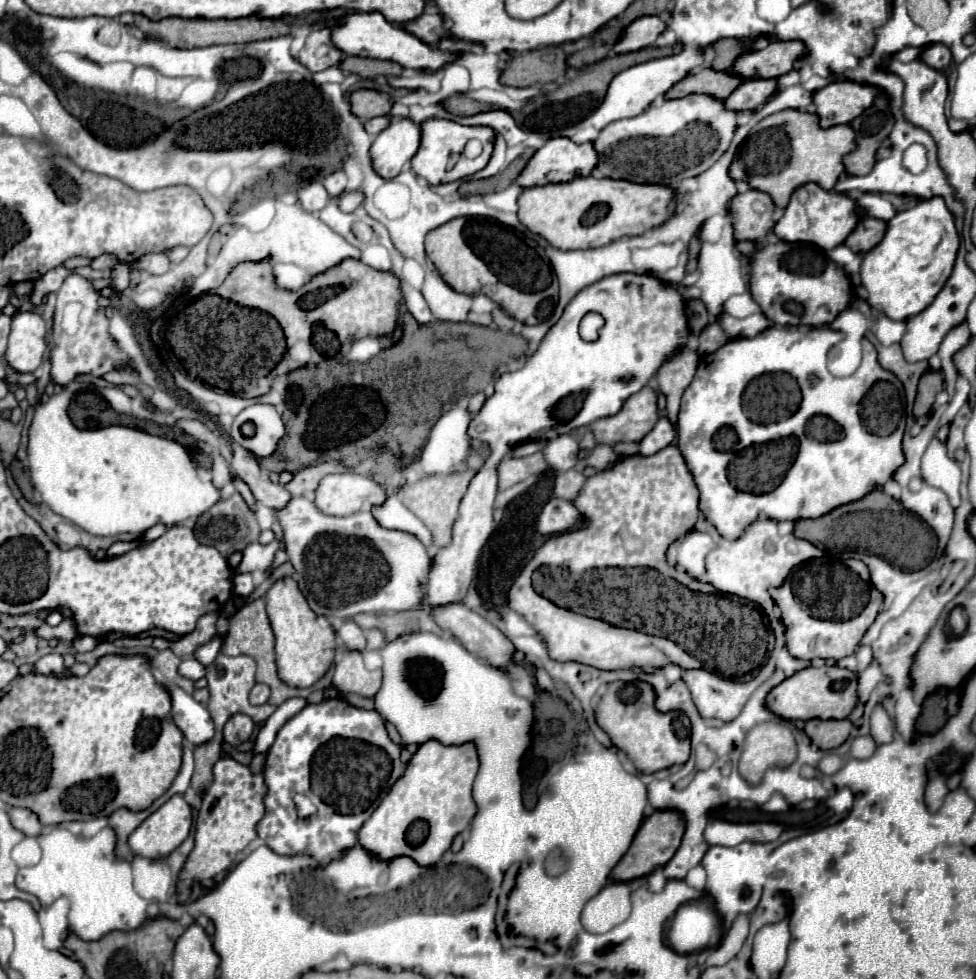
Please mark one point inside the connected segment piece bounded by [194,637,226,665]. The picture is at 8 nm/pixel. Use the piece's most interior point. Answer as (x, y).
(207, 653)

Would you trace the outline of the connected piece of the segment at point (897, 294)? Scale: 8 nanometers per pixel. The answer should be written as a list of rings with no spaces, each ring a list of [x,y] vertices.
[[[940,197],[918,201],[914,207],[896,213],[880,245],[864,253],[860,265],[860,285],[866,289],[866,301],[894,321],[906,321],[924,311],[944,287],[960,247],[954,217]]]

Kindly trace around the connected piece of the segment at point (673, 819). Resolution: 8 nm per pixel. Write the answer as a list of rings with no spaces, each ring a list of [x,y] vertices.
[[[656,811],[652,813],[640,827],[640,831],[636,833],[628,853],[618,861],[616,869],[612,869],[610,873],[610,881],[620,881],[620,883],[628,883],[640,877],[646,877],[648,873],[664,867],[676,853],[676,849],[680,847],[684,835],[684,823],[680,819],[680,815],[676,811]]]

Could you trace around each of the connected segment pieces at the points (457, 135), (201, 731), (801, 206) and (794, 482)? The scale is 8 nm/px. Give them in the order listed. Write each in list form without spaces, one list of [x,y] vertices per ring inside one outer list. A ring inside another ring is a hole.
[[[426,119],[420,123],[420,149],[416,151],[416,155],[412,157],[410,165],[412,165],[412,171],[426,179],[430,185],[440,185],[440,183],[450,183],[450,181],[456,181],[456,179],[464,179],[468,175],[474,175],[476,171],[484,169],[486,163],[490,161],[490,155],[492,155],[492,147],[494,147],[494,137],[496,133],[490,129],[490,127],[464,127],[460,123],[454,123],[454,121],[446,121],[446,119]],[[468,139],[480,139],[484,143],[484,151],[480,157],[476,159],[468,159],[468,157],[462,157],[462,151],[464,151],[464,145],[468,143]],[[450,157],[458,157],[456,165],[450,169],[446,169],[446,163]]]
[[[164,685],[172,699],[172,719],[178,725],[178,729],[184,733],[184,737],[192,745],[200,745],[212,739],[214,725],[210,719],[210,713],[204,705],[192,699],[184,689],[176,685]]]
[[[806,183],[792,193],[788,207],[784,209],[784,215],[774,225],[774,235],[782,241],[804,241],[828,251],[844,243],[844,239],[850,235],[856,223],[858,207],[854,199],[850,199],[848,195],[840,195],[836,191],[824,191],[816,183]]]
[[[772,325],[768,327],[768,329],[764,329],[760,335],[756,335],[756,337],[752,337],[752,339],[730,339],[728,343],[724,343],[718,351],[714,351],[712,355],[702,355],[702,359],[700,359],[700,365],[698,365],[698,371],[696,371],[696,375],[694,375],[694,379],[692,379],[692,383],[688,385],[688,389],[684,391],[684,395],[682,395],[682,407],[680,407],[680,413],[678,413],[678,447],[680,447],[680,451],[682,451],[682,455],[684,455],[684,459],[688,461],[688,469],[692,471],[692,475],[694,475],[694,481],[696,481],[696,487],[698,487],[699,491],[699,509],[703,513],[704,517],[718,529],[718,533],[722,535],[722,537],[726,537],[726,539],[736,539],[736,537],[740,537],[740,533],[754,521],[754,519],[758,519],[760,515],[766,515],[768,519],[776,519],[776,521],[784,521],[784,519],[790,519],[790,521],[796,521],[796,519],[816,519],[816,517],[822,517],[822,515],[826,515],[826,513],[830,513],[832,509],[836,509],[836,507],[840,507],[840,505],[846,505],[846,503],[850,503],[850,501],[856,501],[856,499],[862,499],[866,493],[870,493],[874,487],[880,487],[880,485],[884,485],[890,477],[892,477],[892,473],[904,463],[904,453],[902,453],[902,435],[904,435],[904,431],[896,431],[898,429],[898,425],[900,425],[900,419],[902,419],[902,387],[900,387],[900,383],[896,381],[896,377],[892,375],[892,373],[888,373],[886,369],[882,369],[880,367],[880,363],[878,363],[878,359],[876,359],[876,349],[874,349],[874,345],[864,337],[862,339],[862,347],[864,347],[864,357],[862,357],[862,365],[858,367],[858,371],[854,373],[854,375],[850,375],[850,377],[844,377],[844,379],[838,379],[838,377],[832,377],[832,373],[828,371],[828,367],[826,367],[826,355],[828,355],[828,349],[832,347],[832,345],[836,345],[838,341],[842,341],[844,339],[844,333],[842,331],[836,331],[829,327],[820,326],[820,327],[808,327],[808,326],[798,326],[794,327],[791,325]],[[798,395],[804,395],[804,399],[802,399],[802,405],[800,405],[800,409],[796,411],[796,407],[794,405],[798,405]],[[742,405],[744,407],[748,407],[748,415],[754,419],[754,421],[770,421],[768,425],[760,425],[760,423],[754,423],[754,421],[750,421],[746,415],[744,415],[744,411],[742,411]]]

